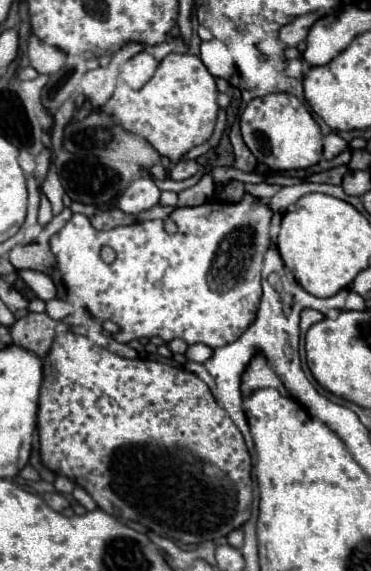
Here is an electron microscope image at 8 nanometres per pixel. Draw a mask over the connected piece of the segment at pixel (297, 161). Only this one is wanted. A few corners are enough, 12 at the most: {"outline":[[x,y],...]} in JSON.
{"outline":[[289,93],[253,99],[241,133],[281,171],[321,161],[321,129]]}

